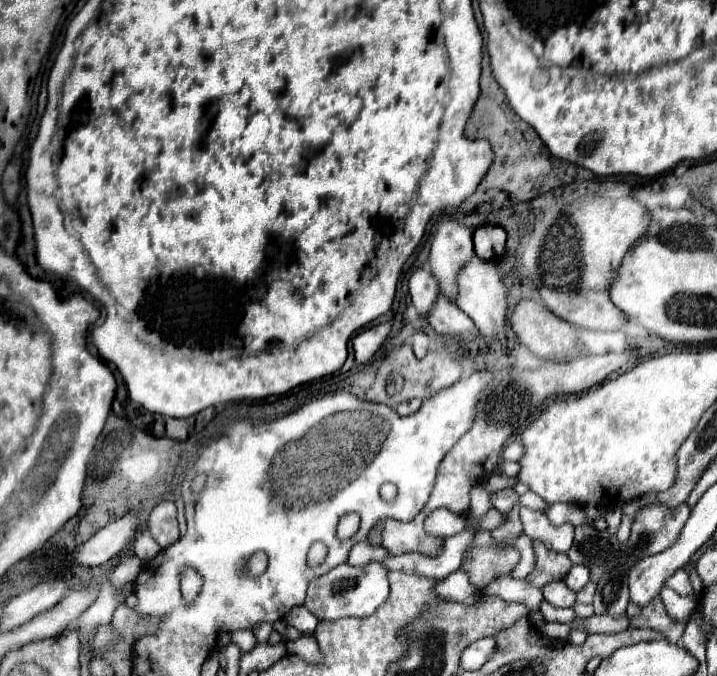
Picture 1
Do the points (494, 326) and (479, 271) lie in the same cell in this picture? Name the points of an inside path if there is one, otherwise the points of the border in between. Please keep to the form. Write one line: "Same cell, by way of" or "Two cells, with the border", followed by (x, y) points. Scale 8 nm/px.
Same cell, by way of (489, 324)

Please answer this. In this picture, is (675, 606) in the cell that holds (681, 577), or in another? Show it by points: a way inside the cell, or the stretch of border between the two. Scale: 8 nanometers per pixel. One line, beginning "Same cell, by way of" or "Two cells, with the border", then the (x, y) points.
Two cells, with the border (665, 585), (672, 588), (672, 590), (675, 590), (679, 595), (685, 595)

